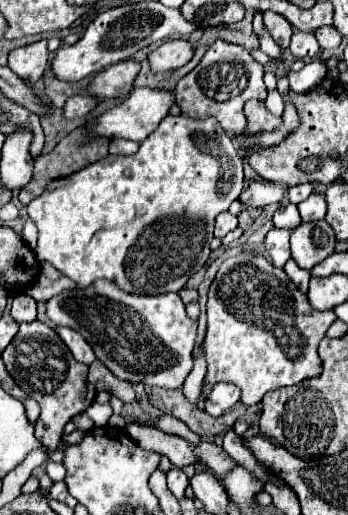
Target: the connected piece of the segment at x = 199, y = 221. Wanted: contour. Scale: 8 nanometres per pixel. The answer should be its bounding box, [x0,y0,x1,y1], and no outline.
[28,114,242,296]

